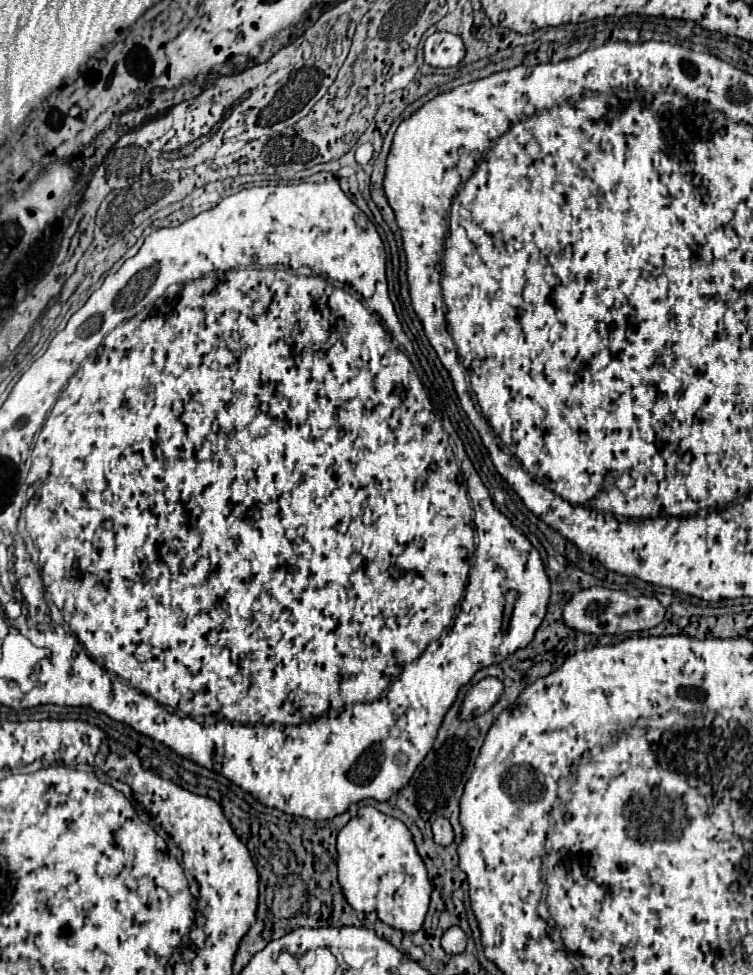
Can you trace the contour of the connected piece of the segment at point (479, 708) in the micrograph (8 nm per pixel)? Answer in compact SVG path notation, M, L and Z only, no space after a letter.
M485 677L485 679L481 679L467 693L467 697L463 701L461 717L463 719L479 717L481 713L489 711L499 701L501 693L503 693L503 687L501 687L501 681L497 677Z

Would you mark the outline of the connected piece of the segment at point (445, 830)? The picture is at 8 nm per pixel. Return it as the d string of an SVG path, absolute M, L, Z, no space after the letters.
M445 817L435 819L435 823L433 823L433 837L435 837L435 843L439 843L439 845L451 845L453 843L455 833L453 833L451 823Z

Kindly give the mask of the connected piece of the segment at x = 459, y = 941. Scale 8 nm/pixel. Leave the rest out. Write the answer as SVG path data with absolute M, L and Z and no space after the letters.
M457 925L455 927L449 927L443 933L443 937L441 937L441 947L447 953L463 953L465 951L465 945L467 945L467 935Z

